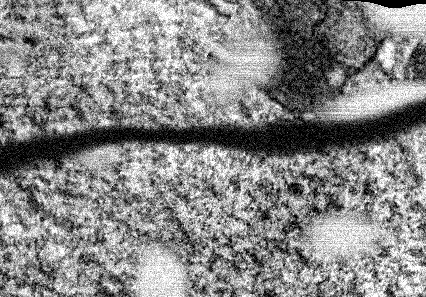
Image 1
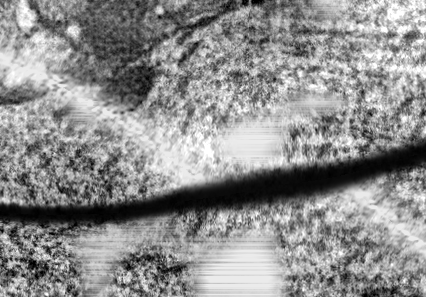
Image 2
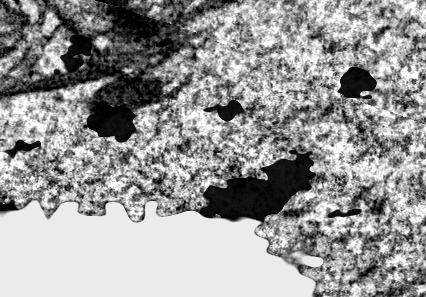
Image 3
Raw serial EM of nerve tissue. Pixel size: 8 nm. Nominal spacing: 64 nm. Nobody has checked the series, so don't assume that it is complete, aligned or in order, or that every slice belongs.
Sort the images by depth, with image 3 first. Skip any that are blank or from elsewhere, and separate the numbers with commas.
3, 1, 2

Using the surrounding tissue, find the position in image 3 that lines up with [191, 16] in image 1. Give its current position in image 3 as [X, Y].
[230, 12]

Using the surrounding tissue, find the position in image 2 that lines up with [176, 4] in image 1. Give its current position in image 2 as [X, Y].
[255, 15]

